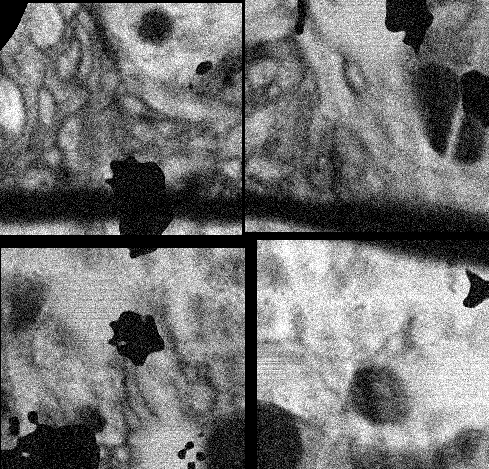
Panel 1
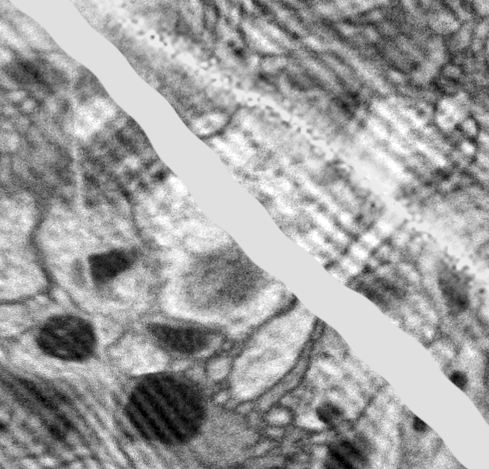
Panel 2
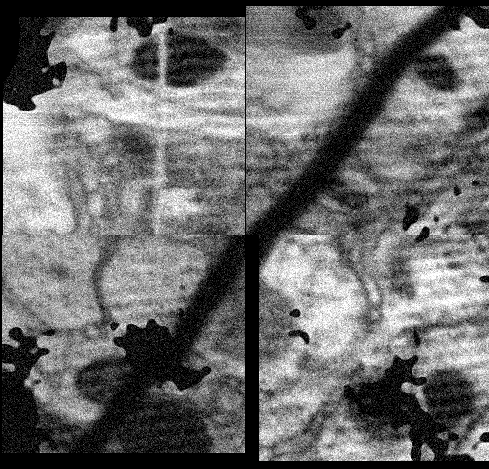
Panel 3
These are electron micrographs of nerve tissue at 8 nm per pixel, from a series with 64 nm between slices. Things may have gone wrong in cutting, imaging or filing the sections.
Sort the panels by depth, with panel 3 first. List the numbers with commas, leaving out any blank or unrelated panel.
3, 1, 2

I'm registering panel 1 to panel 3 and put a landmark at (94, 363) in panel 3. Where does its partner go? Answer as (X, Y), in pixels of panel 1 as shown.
(402, 383)

